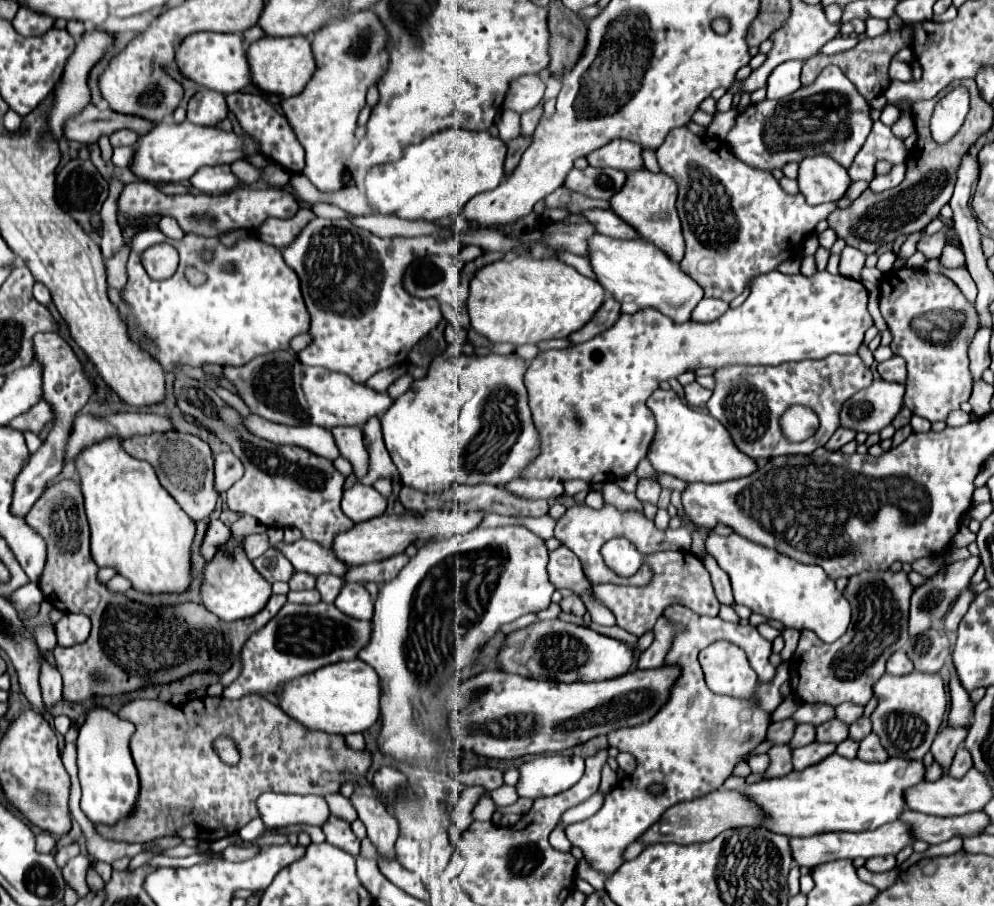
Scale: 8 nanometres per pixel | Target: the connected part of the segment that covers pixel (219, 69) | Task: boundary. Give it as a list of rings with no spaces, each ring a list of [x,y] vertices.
[[[215,32],[191,34],[177,48],[177,66],[187,78],[221,94],[239,92],[253,84],[243,34],[215,34]]]

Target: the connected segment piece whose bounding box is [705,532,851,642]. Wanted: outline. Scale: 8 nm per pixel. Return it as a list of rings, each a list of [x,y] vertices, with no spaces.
[[[711,532],[705,544],[707,552],[729,574],[737,604],[745,604],[765,618],[779,620],[787,628],[813,630],[823,642],[835,642],[839,636],[845,634],[851,620],[849,602],[819,566],[801,564],[739,534],[721,536]]]

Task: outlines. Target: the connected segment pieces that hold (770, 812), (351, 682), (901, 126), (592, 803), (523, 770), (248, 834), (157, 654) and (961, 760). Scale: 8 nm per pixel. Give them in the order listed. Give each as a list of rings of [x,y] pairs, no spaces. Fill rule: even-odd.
[[[831,754],[821,764],[783,778],[761,780],[745,788],[767,814],[765,826],[777,834],[815,836],[825,832],[865,832],[899,820],[905,808],[905,790],[925,780],[923,760],[889,758],[885,762],[863,762]]]
[[[355,658],[349,662],[329,664],[281,688],[279,704],[295,720],[299,720],[309,730],[323,730],[329,734],[353,734],[365,732],[379,720],[379,700],[381,686],[375,670],[363,660]]]
[[[901,112],[901,118],[891,126],[893,134],[901,140],[905,140],[907,136],[911,136],[915,132],[915,126],[913,126],[913,118],[911,118],[911,112]]]
[[[593,794],[591,798],[587,798],[585,802],[581,802],[581,804],[577,804],[577,806],[573,806],[573,808],[569,808],[565,814],[563,814],[563,818],[561,818],[561,822],[567,826],[567,824],[573,824],[573,822],[579,822],[579,820],[585,820],[585,818],[589,818],[589,816],[593,816],[599,808],[601,808],[601,804],[603,804],[603,794]]]
[[[537,756],[519,766],[519,782],[515,788],[521,798],[529,800],[555,796],[575,786],[581,780],[583,770],[583,758],[577,756]]]
[[[255,818],[255,820],[251,820],[247,826],[243,826],[241,830],[239,830],[239,836],[243,838],[243,840],[255,840],[259,834],[263,834],[265,832],[265,826],[263,826],[263,822],[259,820],[259,818]]]
[[[71,480],[48,486],[25,520],[47,542],[47,564],[39,580],[45,598],[55,608],[85,614],[93,622],[91,636],[83,644],[54,648],[57,670],[63,676],[63,700],[67,702],[81,702],[93,696],[121,696],[157,684],[171,684],[197,672],[215,672],[221,676],[239,660],[247,638],[261,630],[287,602],[287,596],[273,594],[259,614],[225,622],[195,602],[149,608],[139,602],[129,602],[129,598],[119,592],[111,592],[105,584],[97,582],[99,566],[89,552],[89,528],[83,512],[81,488]],[[59,504],[61,512],[65,512],[65,508],[75,512],[75,526],[61,526],[61,536],[53,524],[53,512]],[[91,672],[103,672],[107,680],[97,684],[89,678]]]
[[[959,748],[955,758],[953,758],[953,764],[949,768],[949,774],[955,776],[955,778],[961,778],[961,776],[965,776],[969,772],[971,766],[973,766],[973,760],[969,756],[969,750],[967,748]]]

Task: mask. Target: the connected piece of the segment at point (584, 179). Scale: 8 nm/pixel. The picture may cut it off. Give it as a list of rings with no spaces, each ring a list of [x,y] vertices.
[[[587,166],[585,170],[573,168],[567,174],[565,188],[571,192],[579,192],[587,198],[601,198],[609,200],[615,192],[621,190],[625,184],[625,172],[615,170],[615,168],[593,168]]]

